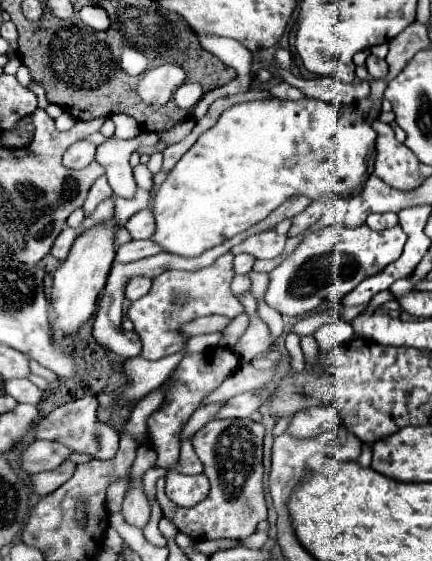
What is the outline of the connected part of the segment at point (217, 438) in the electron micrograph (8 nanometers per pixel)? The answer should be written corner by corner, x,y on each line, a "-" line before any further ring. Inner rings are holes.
216,418
216,420
208,422
204,428
200,428
194,434
192,444
194,444
194,450
196,450
202,466
204,466
204,474
210,480
210,494
200,504
196,504
192,508
182,508
182,506
174,504
172,500
168,500
168,496
164,494
164,478
160,478
156,482
156,500
158,500
164,516
168,520
172,520
174,526
182,534
188,534
190,538
194,538
197,541
220,540
220,538
244,540
250,534
254,534
258,522
268,516
266,502
264,502
264,488
262,488
262,476
264,476
262,438
264,438
264,424
254,422
250,418
246,418
246,420
242,420
242,418
222,418
222,420

